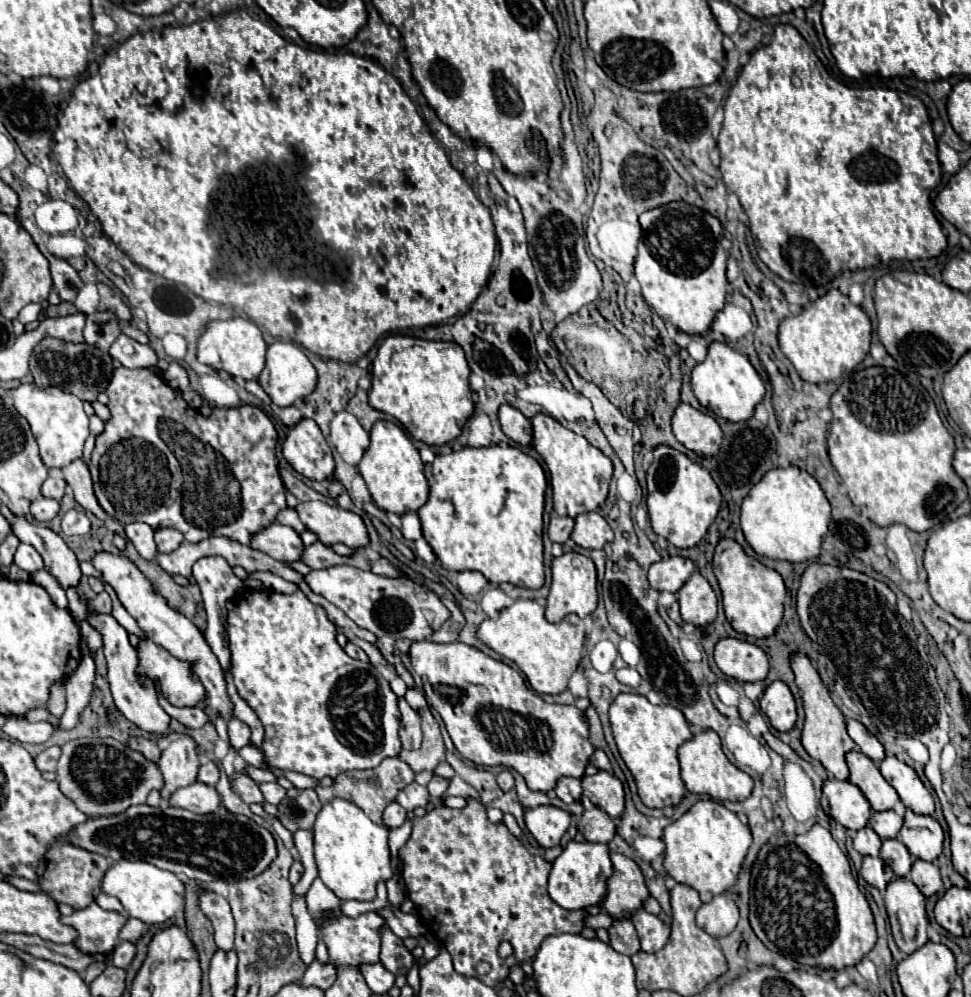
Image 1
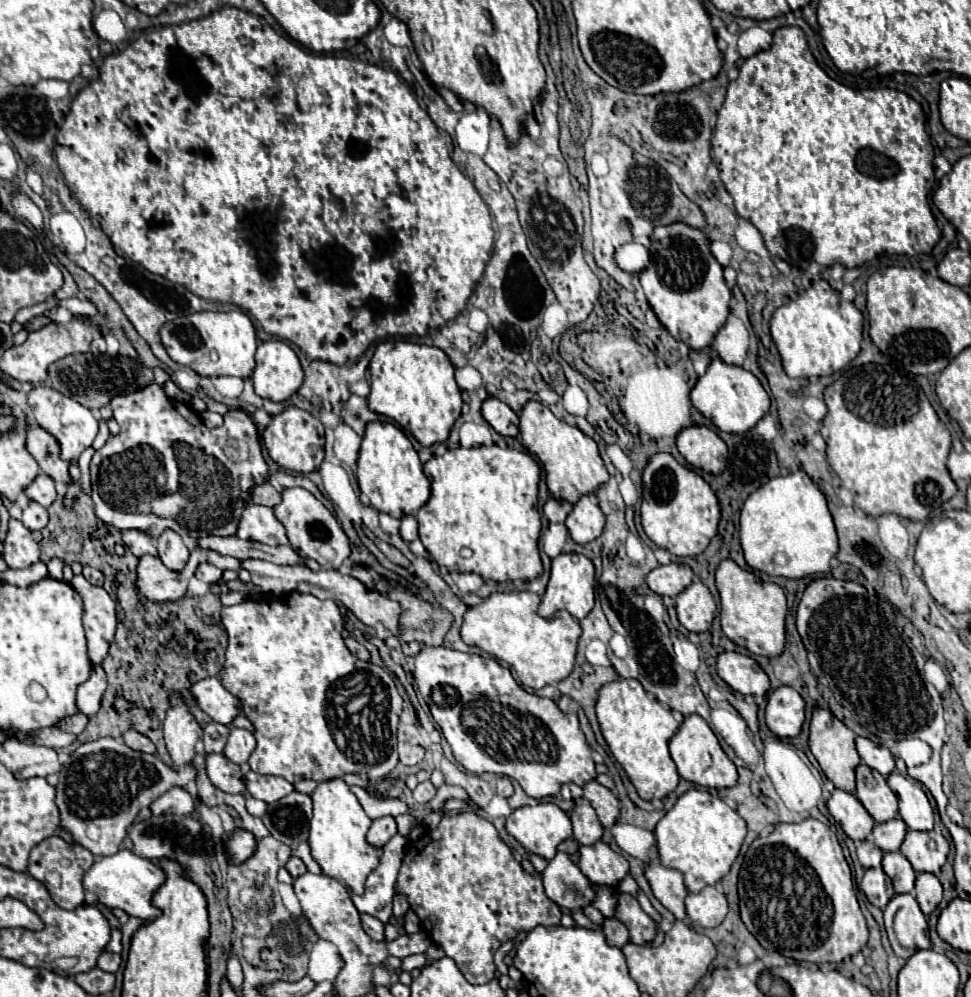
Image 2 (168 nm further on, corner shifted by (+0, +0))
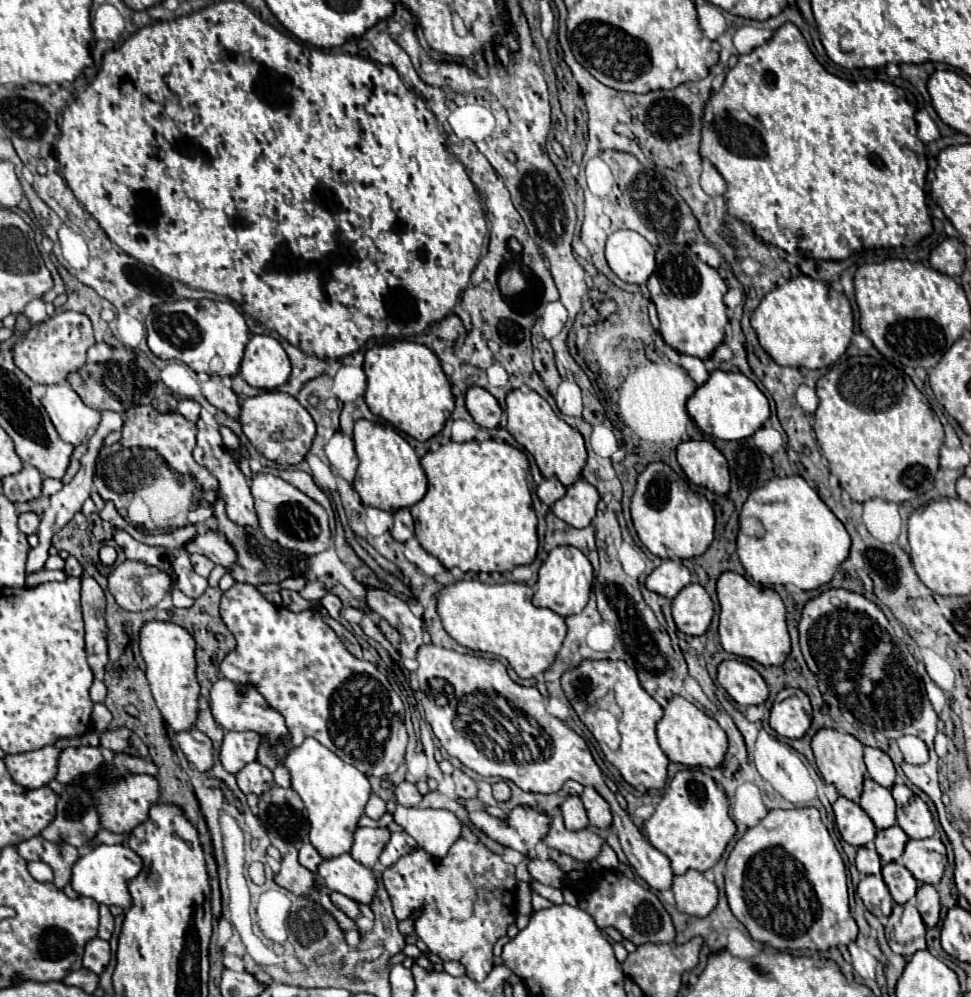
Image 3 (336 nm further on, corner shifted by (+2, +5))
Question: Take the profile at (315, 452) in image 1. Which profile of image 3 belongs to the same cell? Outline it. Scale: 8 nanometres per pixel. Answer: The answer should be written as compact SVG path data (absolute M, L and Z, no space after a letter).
M264 391L254 397L242 397L240 403L240 415L238 421L242 425L242 433L248 437L248 441L270 461L280 465L296 465L300 463L314 437L316 437L316 425L310 413L288 393L280 391Z

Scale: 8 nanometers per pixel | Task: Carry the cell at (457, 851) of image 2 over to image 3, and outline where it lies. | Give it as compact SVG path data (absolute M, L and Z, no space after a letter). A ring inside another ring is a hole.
M462 827L460 841L452 845L444 861L432 861L428 853L418 849L384 869L384 885L398 921L410 919L410 913L420 909L422 915L414 921L418 939L442 961L460 961L466 967L466 975L474 981L484 981L492 971L492 945L498 937L506 935L508 923L514 923L514 917L506 909L514 899L514 867L506 865L498 873L496 865L506 863L502 863L500 855L490 853L470 827ZM492 879L498 885L492 885Z

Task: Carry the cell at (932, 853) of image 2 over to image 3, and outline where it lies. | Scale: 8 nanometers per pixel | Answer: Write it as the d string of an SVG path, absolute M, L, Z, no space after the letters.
M938 835L930 837L928 841L908 841L900 863L920 883L936 885L946 869L946 849Z

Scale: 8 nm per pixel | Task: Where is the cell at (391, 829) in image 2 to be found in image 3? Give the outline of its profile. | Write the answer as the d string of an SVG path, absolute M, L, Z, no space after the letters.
M380 827L380 829L356 829L350 855L360 865L374 867L378 863L378 857L382 853L388 837L390 837L390 831L386 827Z

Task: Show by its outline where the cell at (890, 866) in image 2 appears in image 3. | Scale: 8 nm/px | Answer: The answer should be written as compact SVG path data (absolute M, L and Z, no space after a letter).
M898 861L882 863L882 877L896 903L902 905L914 899L918 881L912 877L912 873L908 873L908 869L904 869L904 865L900 865Z

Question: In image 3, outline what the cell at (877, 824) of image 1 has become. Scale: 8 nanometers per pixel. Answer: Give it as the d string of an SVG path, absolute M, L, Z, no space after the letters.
M894 825L892 829L882 829L876 833L876 851L882 857L882 861L898 861L904 853L908 837L904 837L904 831Z

